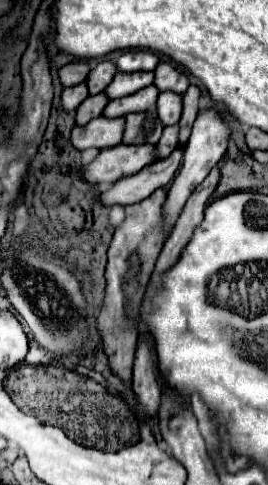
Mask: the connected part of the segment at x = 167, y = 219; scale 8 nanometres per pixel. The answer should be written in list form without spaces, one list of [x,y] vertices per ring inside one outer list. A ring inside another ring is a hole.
[[[204,111],[198,115],[198,119],[194,121],[194,127],[192,127],[192,135],[184,147],[184,159],[182,159],[182,167],[180,171],[176,173],[174,181],[170,183],[170,189],[168,189],[168,197],[164,201],[164,207],[162,207],[162,215],[164,215],[164,223],[166,227],[174,227],[176,219],[180,217],[182,213],[182,207],[186,205],[188,197],[194,193],[194,189],[198,187],[198,183],[202,183],[210,169],[224,157],[226,153],[226,145],[228,145],[228,135],[230,135],[230,129],[228,125],[220,119],[220,115],[216,111]]]

